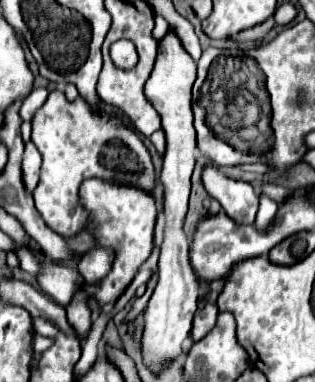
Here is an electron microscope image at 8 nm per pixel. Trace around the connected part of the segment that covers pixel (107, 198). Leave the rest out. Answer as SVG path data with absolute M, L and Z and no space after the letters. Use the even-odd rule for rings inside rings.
M98 178L86 180L80 188L82 202L86 210L92 216L92 234L96 236L96 242L100 246L116 250L116 258L112 264L110 274L98 282L94 298L102 306L110 306L116 302L116 298L124 292L124 288L132 282L136 270L140 264L150 256L154 248L154 222L156 222L156 202L152 196L138 188L128 188L128 186L110 186Z

